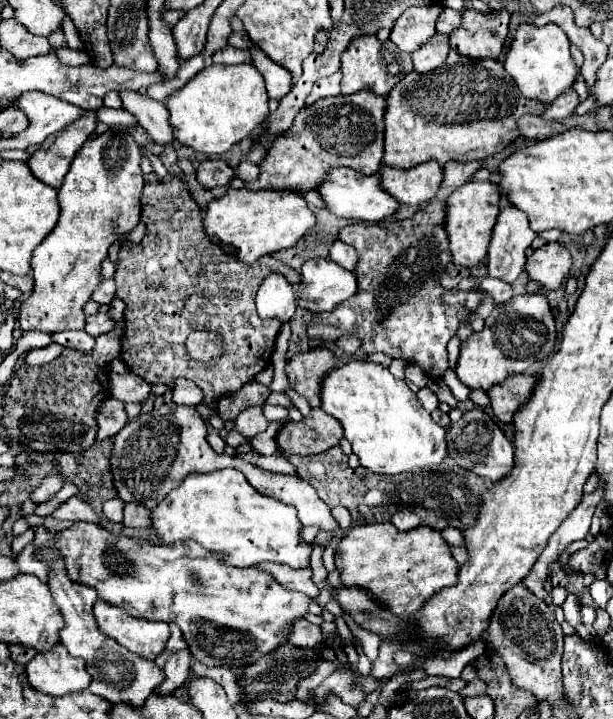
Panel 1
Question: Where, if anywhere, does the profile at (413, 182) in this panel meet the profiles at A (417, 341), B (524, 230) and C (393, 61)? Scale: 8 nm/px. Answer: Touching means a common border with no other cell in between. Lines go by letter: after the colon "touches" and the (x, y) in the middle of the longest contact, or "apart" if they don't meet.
A: touches (438, 191)
B: apart
C: apart

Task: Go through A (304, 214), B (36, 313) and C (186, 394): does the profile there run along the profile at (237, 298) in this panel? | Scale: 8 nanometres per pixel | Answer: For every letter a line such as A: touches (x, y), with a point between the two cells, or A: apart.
A: touches (225, 247)
B: touches (141, 196)
C: touches (192, 382)

